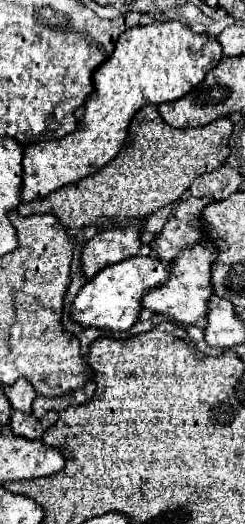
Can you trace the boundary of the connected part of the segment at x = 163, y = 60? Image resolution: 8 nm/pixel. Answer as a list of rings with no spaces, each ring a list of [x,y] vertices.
[[[153,21],[151,25],[137,25],[133,29],[127,29],[115,43],[115,51],[113,57],[109,57],[103,65],[99,65],[99,69],[93,75],[93,85],[95,85],[95,95],[91,95],[85,103],[85,115],[79,121],[77,129],[61,139],[53,139],[53,141],[39,141],[39,143],[31,143],[25,147],[25,157],[23,157],[23,193],[21,199],[23,201],[33,201],[33,199],[41,199],[47,197],[49,193],[57,191],[63,185],[69,185],[73,181],[79,181],[83,177],[93,175],[95,171],[99,171],[103,165],[107,165],[111,159],[115,159],[115,155],[121,151],[125,139],[127,139],[127,127],[133,119],[133,115],[153,103],[153,105],[161,105],[161,103],[169,103],[169,101],[177,101],[179,97],[185,97],[189,91],[193,91],[193,87],[197,87],[205,75],[221,61],[223,51],[221,45],[217,43],[217,37],[207,35],[207,33],[195,33],[191,31],[187,25],[179,23],[179,21]]]

